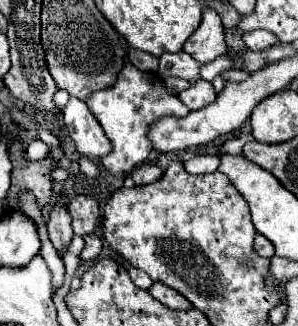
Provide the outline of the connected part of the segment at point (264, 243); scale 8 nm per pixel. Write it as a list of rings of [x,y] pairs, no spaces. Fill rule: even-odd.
[[[259,232],[255,234],[255,250],[265,256],[265,258],[271,258],[275,252],[273,252],[273,244],[265,238],[265,236],[259,236]]]

